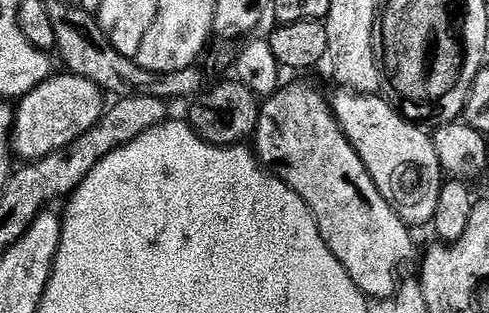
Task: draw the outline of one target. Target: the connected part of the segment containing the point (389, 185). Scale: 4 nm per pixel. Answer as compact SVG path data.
M350 90L335 91L339 92L330 93L329 96L335 121L346 134L347 141L357 150L361 162L365 162L381 194L393 202L404 224L430 225L437 214L437 204L442 199L445 183L445 173L432 133L422 132L418 123L410 124L397 109L390 108L382 100L382 95Z

